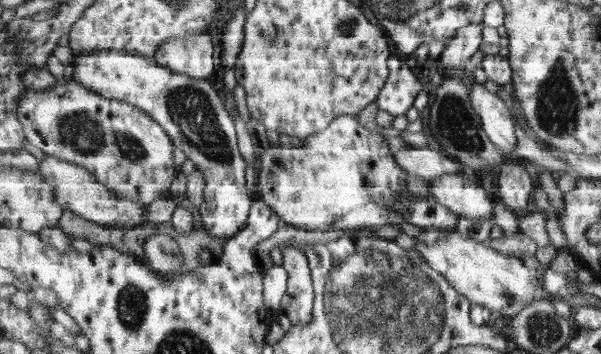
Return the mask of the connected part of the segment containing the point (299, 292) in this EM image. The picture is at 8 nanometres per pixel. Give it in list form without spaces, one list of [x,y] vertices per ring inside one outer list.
[[[301,247],[281,248],[284,257],[283,267],[288,271],[288,291],[281,303],[281,312],[294,325],[308,324],[313,317],[316,302],[313,278],[309,260]]]

